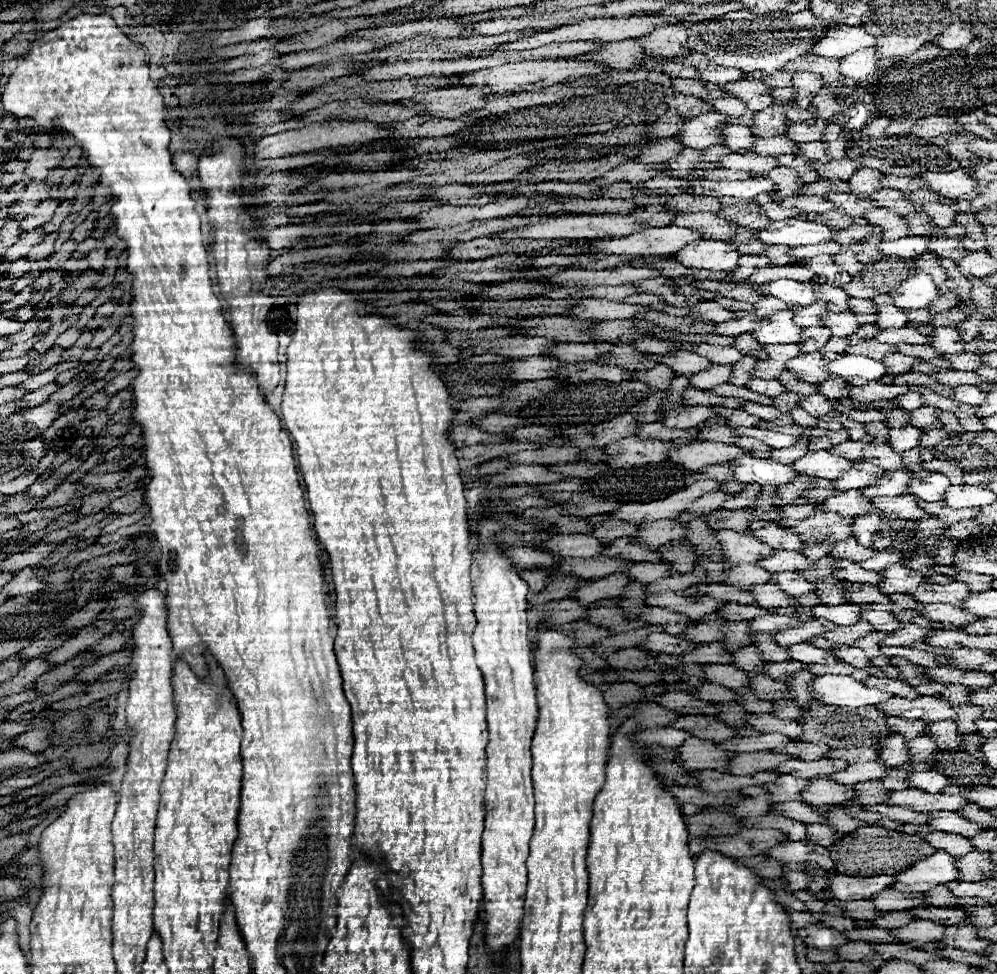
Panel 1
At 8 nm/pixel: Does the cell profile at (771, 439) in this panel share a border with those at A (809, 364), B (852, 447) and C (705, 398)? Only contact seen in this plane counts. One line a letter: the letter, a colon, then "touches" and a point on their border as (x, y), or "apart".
A: apart
B: apart
C: apart

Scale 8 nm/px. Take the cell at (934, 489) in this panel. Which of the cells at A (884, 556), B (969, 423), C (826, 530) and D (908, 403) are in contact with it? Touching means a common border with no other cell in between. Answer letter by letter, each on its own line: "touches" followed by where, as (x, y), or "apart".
A: apart
B: apart
C: apart
D: apart

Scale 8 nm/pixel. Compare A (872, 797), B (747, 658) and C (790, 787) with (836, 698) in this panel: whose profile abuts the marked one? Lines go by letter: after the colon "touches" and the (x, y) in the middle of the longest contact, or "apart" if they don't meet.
A: apart
B: apart
C: apart

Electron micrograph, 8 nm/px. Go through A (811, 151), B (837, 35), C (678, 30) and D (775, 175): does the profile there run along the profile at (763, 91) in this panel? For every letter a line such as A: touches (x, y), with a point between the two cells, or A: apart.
A: apart
B: apart
C: apart
D: apart

